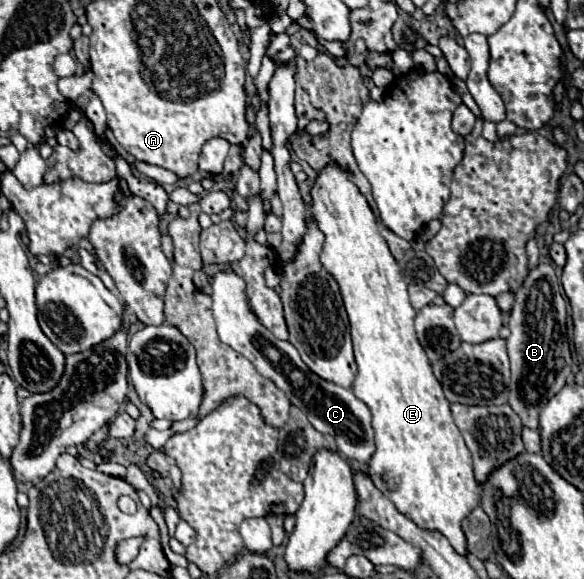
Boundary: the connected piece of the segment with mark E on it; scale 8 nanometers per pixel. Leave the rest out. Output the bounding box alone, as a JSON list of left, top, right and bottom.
[310,163,480,555]

